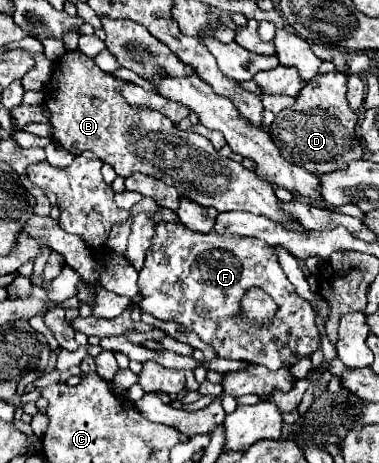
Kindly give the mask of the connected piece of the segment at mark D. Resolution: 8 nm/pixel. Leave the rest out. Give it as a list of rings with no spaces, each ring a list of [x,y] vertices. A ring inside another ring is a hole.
[[[317,74],[313,80],[305,82],[295,104],[275,116],[273,124],[269,126],[269,134],[273,142],[277,142],[277,148],[287,162],[297,162],[313,174],[331,174],[333,170],[345,170],[349,162],[363,158],[361,142],[355,136],[357,114],[349,108],[345,92],[345,74]]]

